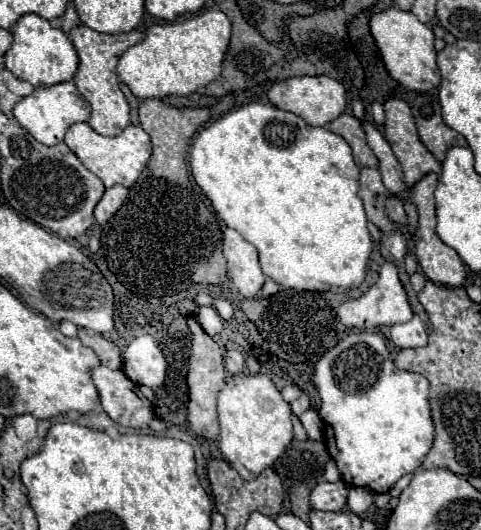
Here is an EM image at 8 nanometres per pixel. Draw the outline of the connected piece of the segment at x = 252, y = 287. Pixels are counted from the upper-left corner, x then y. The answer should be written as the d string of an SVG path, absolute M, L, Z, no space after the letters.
M224 229L224 257L228 261L228 277L232 277L234 287L246 297L252 299L258 295L258 291L264 285L264 273L258 265L258 251L254 245L250 245L240 233L236 233L234 229Z

